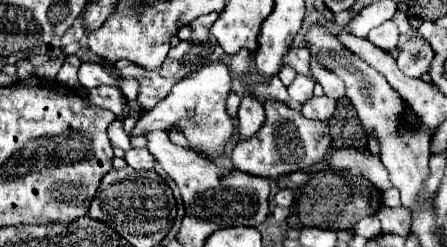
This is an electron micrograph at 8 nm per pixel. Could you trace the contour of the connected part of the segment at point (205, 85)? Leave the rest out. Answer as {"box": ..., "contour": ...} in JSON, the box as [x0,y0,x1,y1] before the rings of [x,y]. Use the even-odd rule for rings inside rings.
{"box":[132,63,236,159],"contour":[[[210,63],[202,67],[198,73],[192,73],[190,77],[178,81],[178,85],[174,85],[174,89],[162,101],[158,101],[158,105],[150,113],[142,115],[142,119],[132,129],[132,135],[142,135],[142,129],[150,129],[150,131],[176,129],[176,131],[182,131],[182,135],[188,139],[190,147],[196,153],[208,159],[222,157],[226,145],[232,141],[236,133],[234,119],[228,115],[228,109],[226,109],[230,87],[232,87],[232,77],[226,65]]]}

